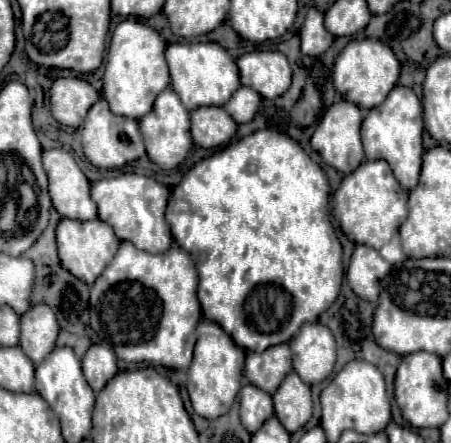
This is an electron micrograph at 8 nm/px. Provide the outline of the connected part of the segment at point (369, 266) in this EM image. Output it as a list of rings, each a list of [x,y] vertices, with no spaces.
[[[358,244],[350,258],[346,278],[348,278],[350,288],[360,298],[366,298],[368,302],[376,302],[380,276],[384,278],[388,274],[388,270],[390,270],[390,264],[384,258],[380,258],[378,250]]]

